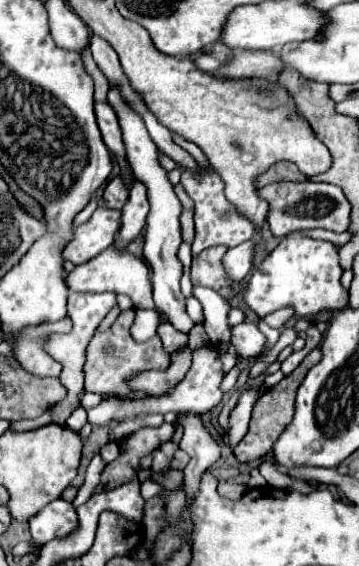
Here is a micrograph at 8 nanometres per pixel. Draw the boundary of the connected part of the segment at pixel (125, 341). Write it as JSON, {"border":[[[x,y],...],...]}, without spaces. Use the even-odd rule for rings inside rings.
{"border":[[[128,309],[128,311],[122,311],[118,315],[118,319],[106,329],[106,331],[96,331],[96,349],[94,349],[94,355],[92,355],[92,349],[90,349],[90,355],[88,355],[88,381],[86,381],[86,391],[94,391],[98,395],[104,395],[104,397],[110,397],[110,395],[116,395],[116,397],[128,397],[132,393],[132,389],[128,387],[128,381],[138,375],[140,371],[152,371],[152,369],[158,369],[158,371],[166,371],[172,363],[170,355],[166,355],[164,347],[162,347],[162,341],[160,337],[154,337],[150,341],[144,341],[144,343],[138,343],[132,339],[130,335],[130,327],[134,323],[134,315],[136,311],[134,309]],[[92,367],[94,367],[94,385],[92,385]]]}

